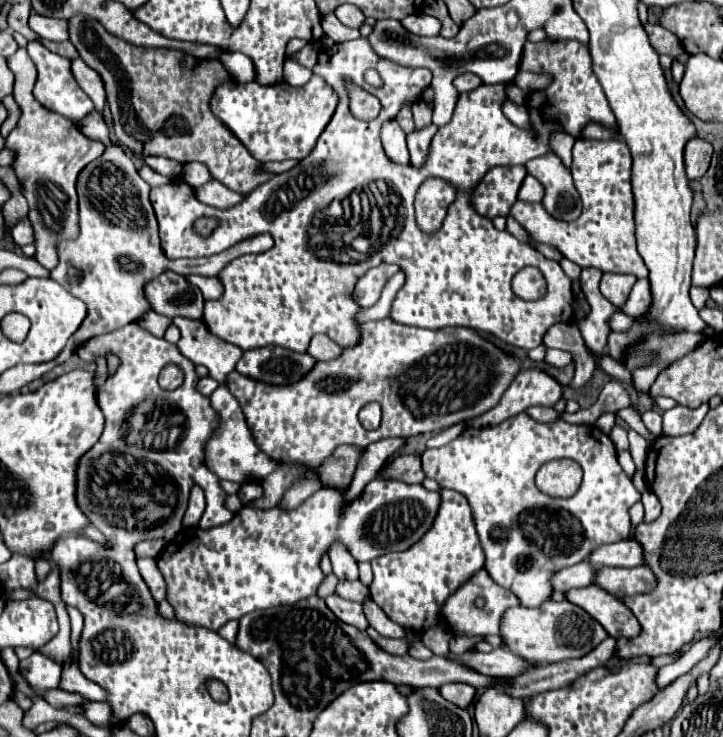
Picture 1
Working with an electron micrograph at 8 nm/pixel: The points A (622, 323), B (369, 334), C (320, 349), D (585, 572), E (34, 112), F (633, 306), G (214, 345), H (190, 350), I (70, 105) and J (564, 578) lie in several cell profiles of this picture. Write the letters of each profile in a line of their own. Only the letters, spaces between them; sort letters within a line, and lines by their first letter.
A
B
C
D J
E
F
G H
I

